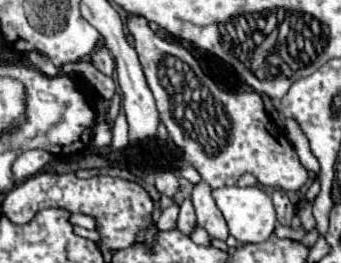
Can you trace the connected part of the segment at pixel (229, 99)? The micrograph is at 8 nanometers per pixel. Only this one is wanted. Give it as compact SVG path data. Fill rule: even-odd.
M141 16L129 18L129 32L135 38L139 62L145 70L147 84L155 96L161 122L169 132L169 139L181 150L181 160L193 164L201 174L201 182L193 186L191 201L197 212L197 224L205 228L211 238L227 240L229 236L225 218L211 196L215 188L237 184L239 176L245 172L251 172L261 186L273 186L285 192L299 190L307 182L307 170L299 162L295 148L291 146L287 136L279 132L279 128L271 122L257 92L223 92L201 70L197 58L193 58L193 54L185 46L159 38ZM165 56L175 56L187 62L193 70L159 70L159 64Z

